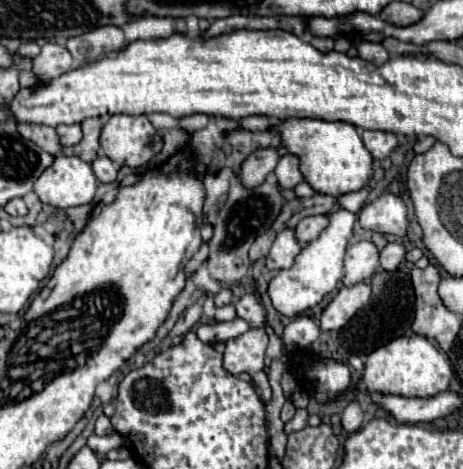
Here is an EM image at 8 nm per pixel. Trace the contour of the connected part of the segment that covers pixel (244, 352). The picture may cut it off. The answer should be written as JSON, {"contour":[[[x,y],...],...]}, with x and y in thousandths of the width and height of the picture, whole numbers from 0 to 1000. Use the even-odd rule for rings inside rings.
{"contour":[[[540,699],[531,712],[514,721],[497,721],[484,746],[484,789],[497,797],[536,793],[544,802],[544,819],[557,832],[557,844],[570,861],[583,857],[587,832],[579,819],[579,802],[570,797],[570,759],[575,759],[579,716],[570,699]]]}

